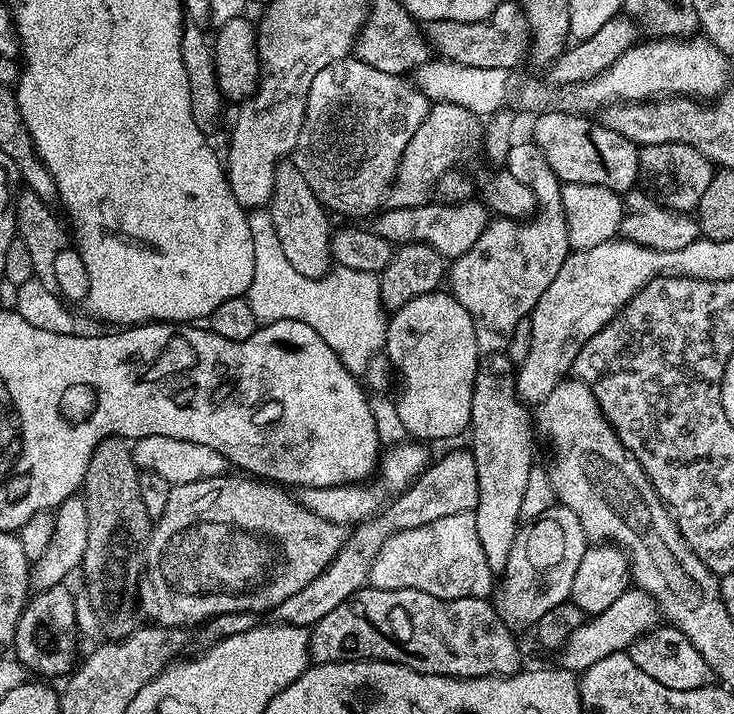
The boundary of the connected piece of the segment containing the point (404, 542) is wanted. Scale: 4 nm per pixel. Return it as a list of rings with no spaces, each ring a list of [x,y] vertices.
[[[472,512],[447,515],[426,526],[412,527],[395,532],[379,548],[369,572],[369,585],[378,589],[416,589],[433,594],[443,600],[454,598],[478,597],[485,599],[494,590],[494,573],[486,562],[482,544],[478,539],[476,518]]]

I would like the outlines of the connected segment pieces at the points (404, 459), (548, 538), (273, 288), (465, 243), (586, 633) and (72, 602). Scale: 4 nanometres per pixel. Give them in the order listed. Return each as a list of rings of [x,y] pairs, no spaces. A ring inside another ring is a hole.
[[[401,442],[391,445],[380,457],[378,465],[380,485],[364,482],[343,484],[342,486],[326,486],[325,488],[301,488],[298,492],[298,499],[314,514],[318,514],[318,518],[326,518],[335,524],[355,526],[375,516],[384,507],[389,497],[399,496],[404,489],[410,487],[417,480],[420,473],[430,463],[430,455],[428,456],[428,452],[424,448],[427,447],[420,442]]]
[[[559,502],[541,516],[519,525],[514,546],[510,546],[508,561],[494,592],[494,607],[509,628],[531,629],[542,614],[549,613],[554,606],[571,597],[574,574],[578,562],[582,562],[585,547],[586,537],[578,514]]]
[[[267,207],[251,209],[248,221],[254,241],[254,275],[246,298],[257,321],[305,322],[318,331],[319,337],[335,350],[353,375],[363,375],[369,362],[387,345],[388,318],[381,302],[379,275],[338,266],[322,278],[309,278],[287,261]]]
[[[473,198],[465,204],[429,202],[417,208],[388,208],[381,211],[376,218],[374,231],[393,246],[425,244],[438,250],[438,254],[446,258],[455,258],[465,254],[478,241],[489,224],[490,212],[479,199]]]
[[[630,586],[621,596],[614,598],[614,602],[606,606],[606,610],[602,610],[597,616],[588,616],[584,623],[570,634],[558,652],[559,667],[577,674],[585,672],[590,666],[594,666],[594,662],[606,658],[606,654],[631,649],[639,636],[657,627],[657,624],[658,609],[650,594],[646,594],[641,588]]]
[[[67,583],[37,591],[24,605],[24,612],[16,627],[14,656],[29,673],[40,678],[60,676],[71,673],[74,668],[72,659],[76,656],[76,596],[68,589]]]

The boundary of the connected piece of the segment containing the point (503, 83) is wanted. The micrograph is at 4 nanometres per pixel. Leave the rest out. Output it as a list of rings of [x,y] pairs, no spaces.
[[[430,58],[414,73],[416,87],[426,94],[429,102],[437,104],[457,104],[470,110],[477,118],[491,118],[512,100],[516,92],[513,73],[506,69],[482,69],[456,64],[453,60]]]

